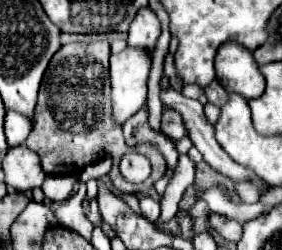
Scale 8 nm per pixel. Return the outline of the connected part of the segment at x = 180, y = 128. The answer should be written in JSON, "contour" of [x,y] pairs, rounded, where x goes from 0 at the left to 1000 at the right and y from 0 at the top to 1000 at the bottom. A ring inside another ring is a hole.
{"contour":[[[578,444],[578,476],[571,476],[571,524],[606,548],[613,564],[635,564],[649,548],[663,548],[663,508],[656,508],[656,484],[649,468],[628,452],[628,444]]]}

